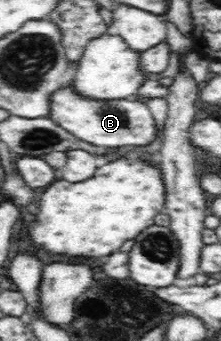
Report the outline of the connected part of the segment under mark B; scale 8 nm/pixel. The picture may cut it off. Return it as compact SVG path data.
M69 85L63 86L52 95L50 118L63 129L79 139L101 148L143 147L159 141L159 129L148 105L130 99L117 99L116 102L90 102L81 99Z

